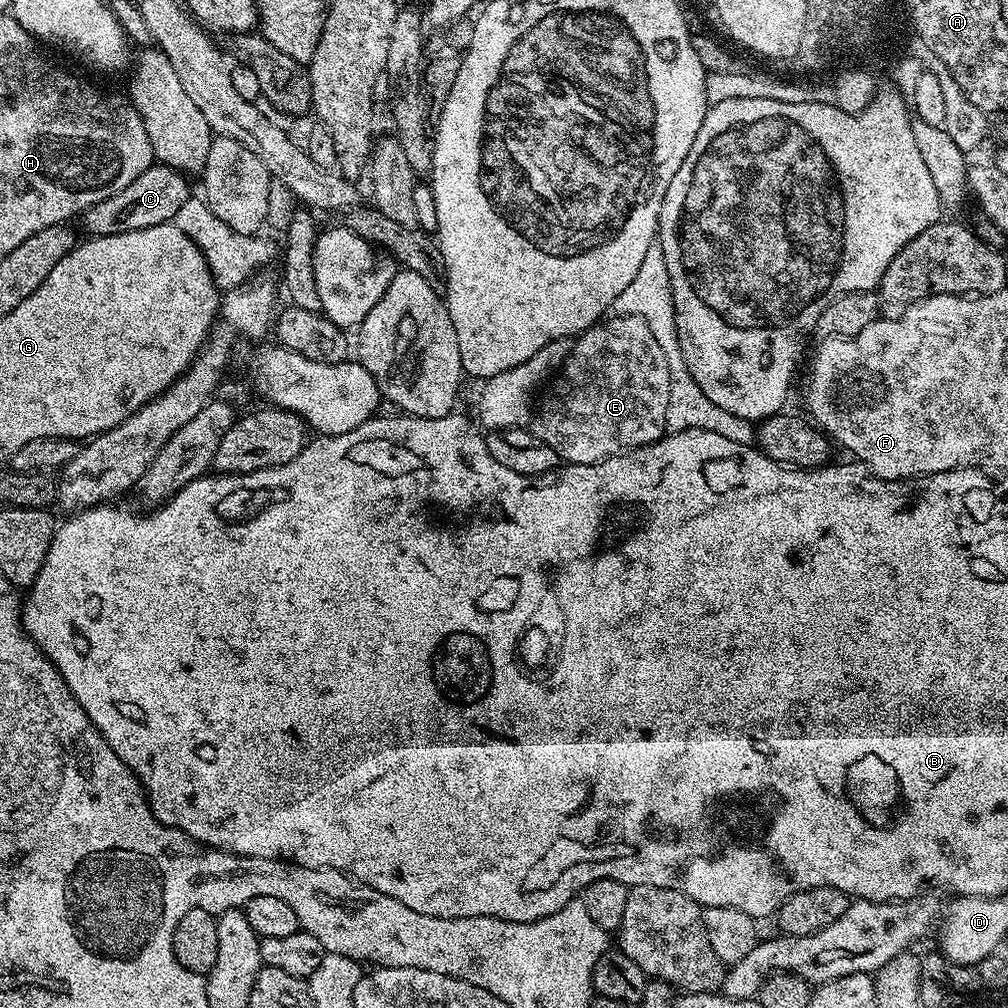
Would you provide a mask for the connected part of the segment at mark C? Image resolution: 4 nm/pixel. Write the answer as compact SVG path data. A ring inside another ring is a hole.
M154 162L126 190L118 190L110 198L102 202L94 202L82 213L84 228L89 237L113 236L119 232L146 230L150 226L158 226L172 222L178 214L182 202L193 199L194 192L188 185L189 177L179 168L171 168L165 164Z

